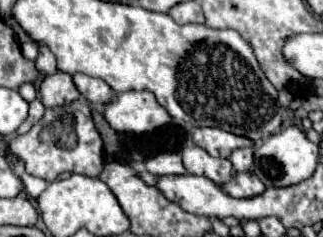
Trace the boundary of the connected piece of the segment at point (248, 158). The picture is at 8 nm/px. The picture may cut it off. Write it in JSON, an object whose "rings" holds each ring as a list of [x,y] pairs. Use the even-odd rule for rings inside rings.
{"rings":[[[237,149],[235,153],[231,153],[229,161],[233,163],[233,169],[237,173],[249,171],[249,167],[253,165],[253,149]]]}

